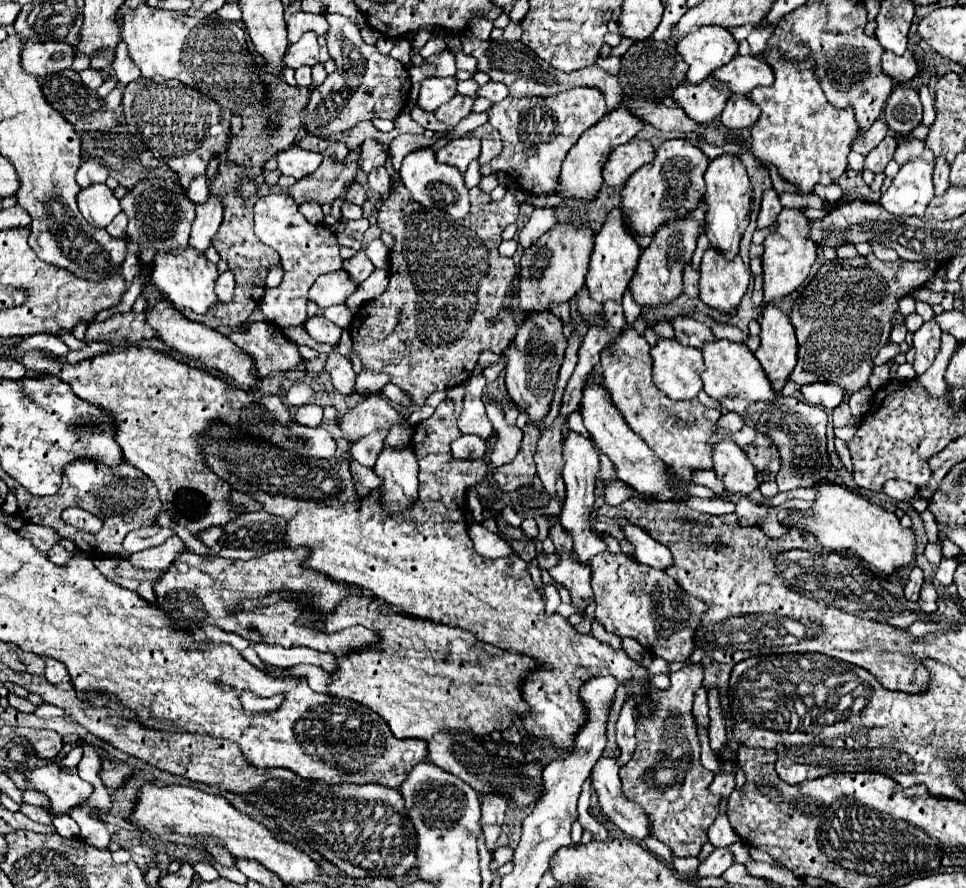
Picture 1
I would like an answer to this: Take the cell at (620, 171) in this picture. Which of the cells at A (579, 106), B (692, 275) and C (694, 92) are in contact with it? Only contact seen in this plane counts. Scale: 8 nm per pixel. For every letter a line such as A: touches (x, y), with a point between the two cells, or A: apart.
A: apart
B: apart
C: apart

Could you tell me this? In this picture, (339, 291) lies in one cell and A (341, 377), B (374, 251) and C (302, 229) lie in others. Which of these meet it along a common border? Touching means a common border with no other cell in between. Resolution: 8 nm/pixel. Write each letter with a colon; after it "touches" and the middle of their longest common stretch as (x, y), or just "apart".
A: apart
B: apart
C: touches (316, 279)

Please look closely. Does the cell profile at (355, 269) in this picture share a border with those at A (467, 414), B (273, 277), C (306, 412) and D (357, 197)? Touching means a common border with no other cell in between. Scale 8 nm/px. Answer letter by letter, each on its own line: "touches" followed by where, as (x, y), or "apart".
A: apart
B: apart
C: apart
D: apart

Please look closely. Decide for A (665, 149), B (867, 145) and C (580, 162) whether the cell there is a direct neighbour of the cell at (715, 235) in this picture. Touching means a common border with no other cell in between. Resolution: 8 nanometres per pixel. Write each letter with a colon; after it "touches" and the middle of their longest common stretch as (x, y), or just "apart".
A: touches (704, 179)
B: apart
C: apart

